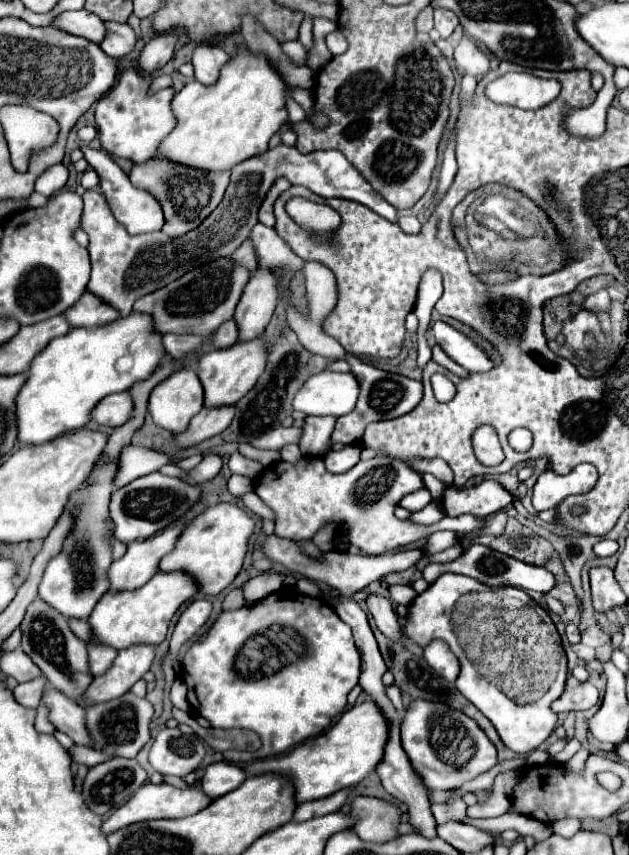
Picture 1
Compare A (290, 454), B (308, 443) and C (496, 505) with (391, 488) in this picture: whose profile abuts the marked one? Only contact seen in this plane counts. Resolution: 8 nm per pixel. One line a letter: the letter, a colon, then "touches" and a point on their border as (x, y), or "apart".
A: touches (293, 463)
B: touches (312, 456)
C: touches (463, 514)

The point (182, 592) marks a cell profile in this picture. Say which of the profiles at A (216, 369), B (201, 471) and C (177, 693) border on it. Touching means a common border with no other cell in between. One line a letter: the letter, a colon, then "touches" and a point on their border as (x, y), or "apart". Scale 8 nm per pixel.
A: apart
B: apart
C: apart

